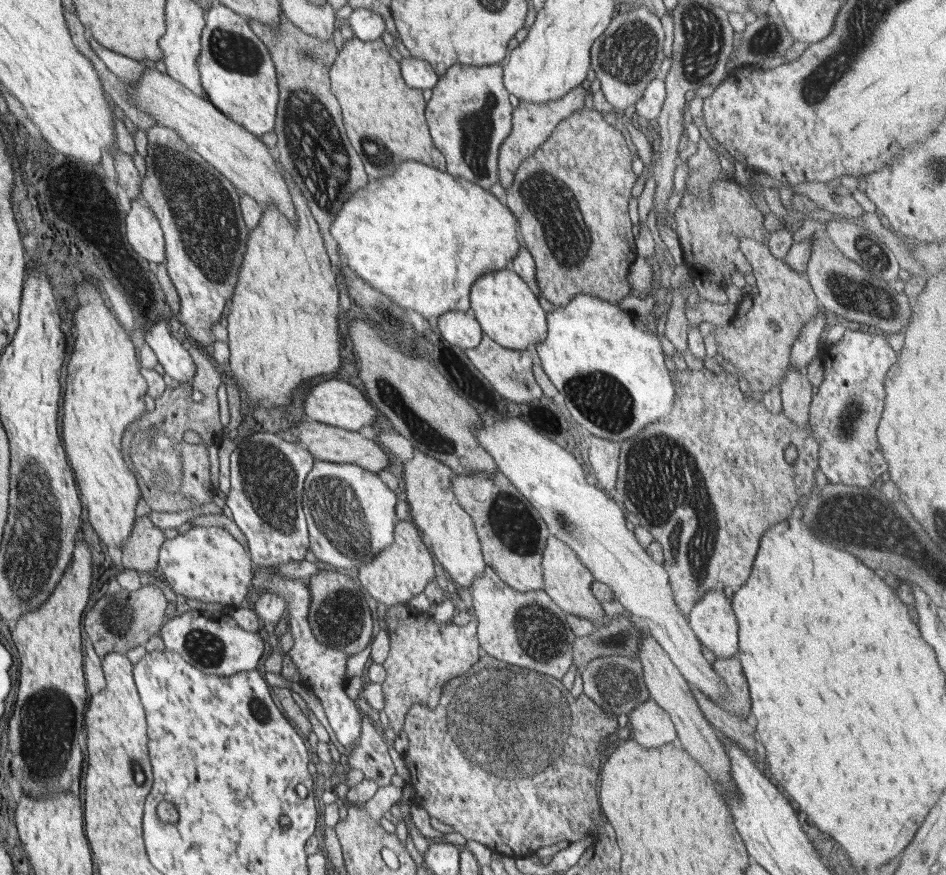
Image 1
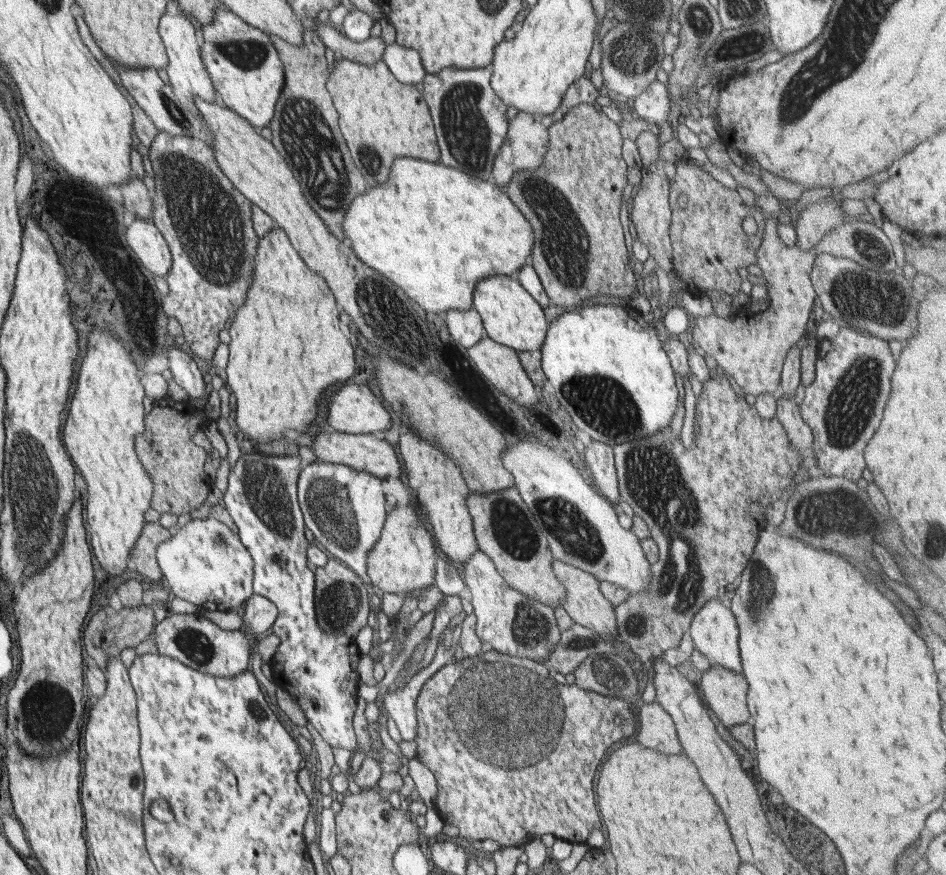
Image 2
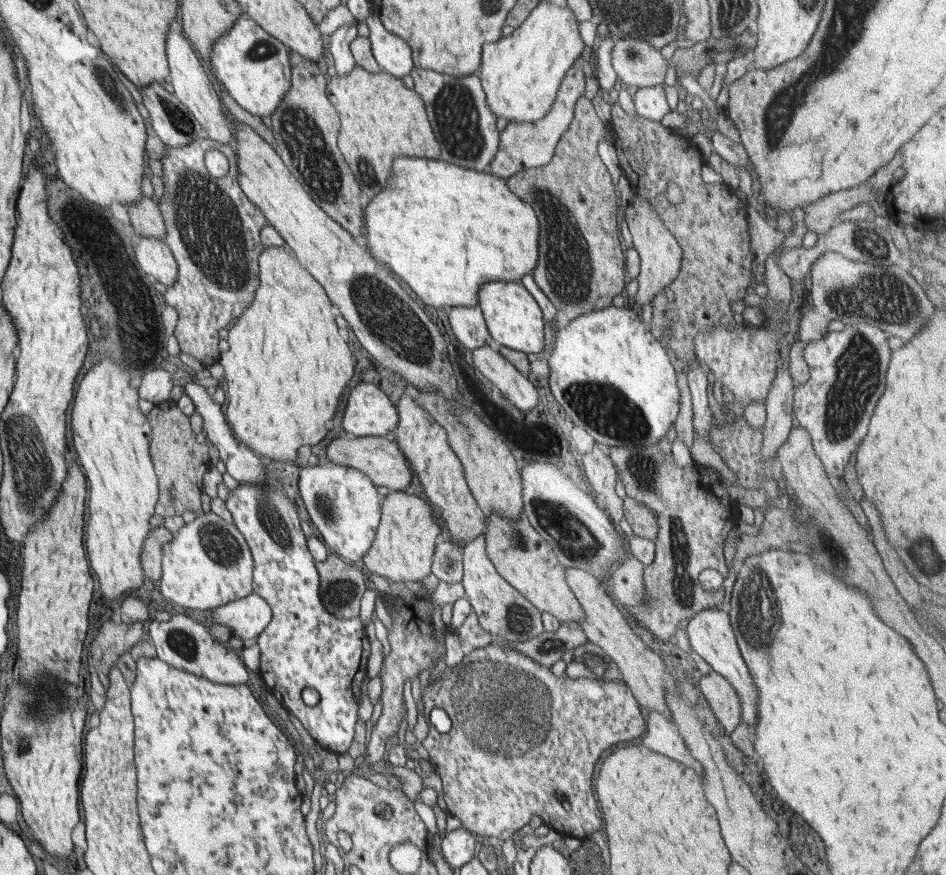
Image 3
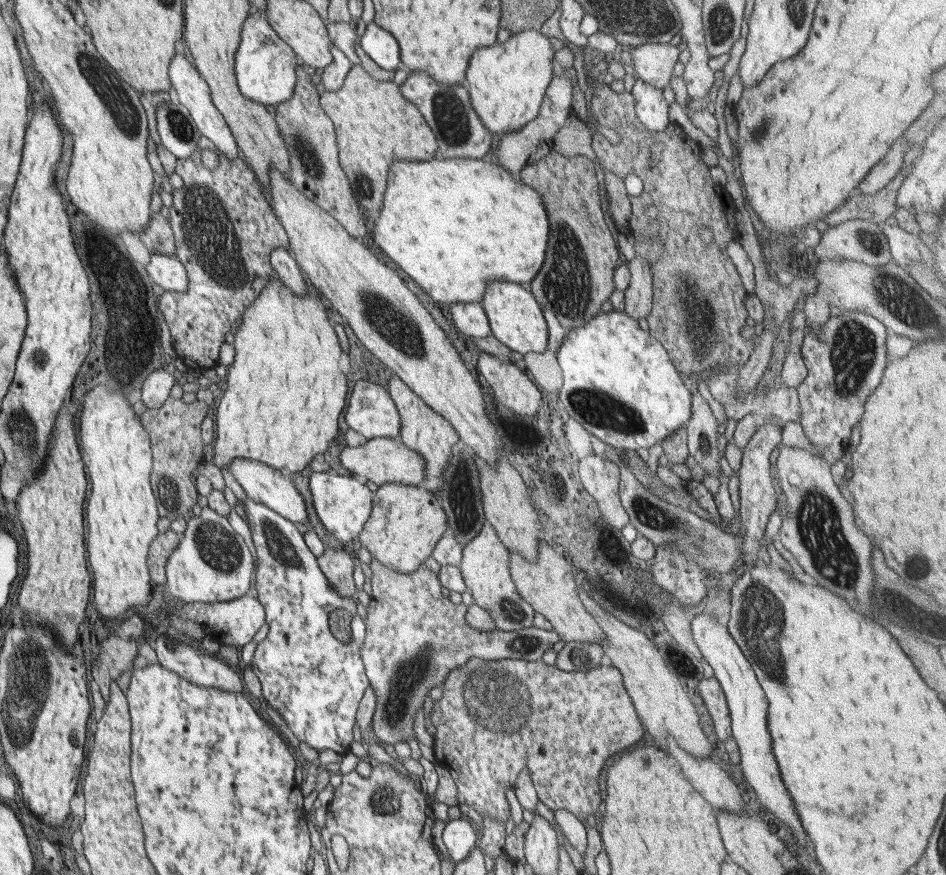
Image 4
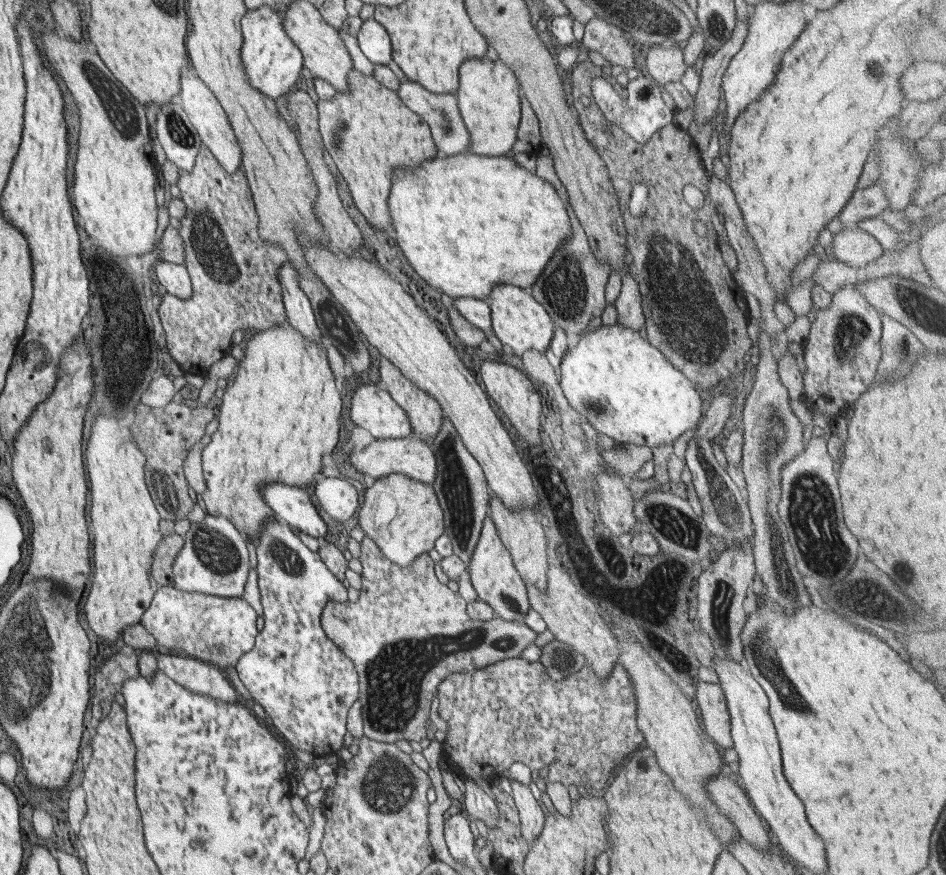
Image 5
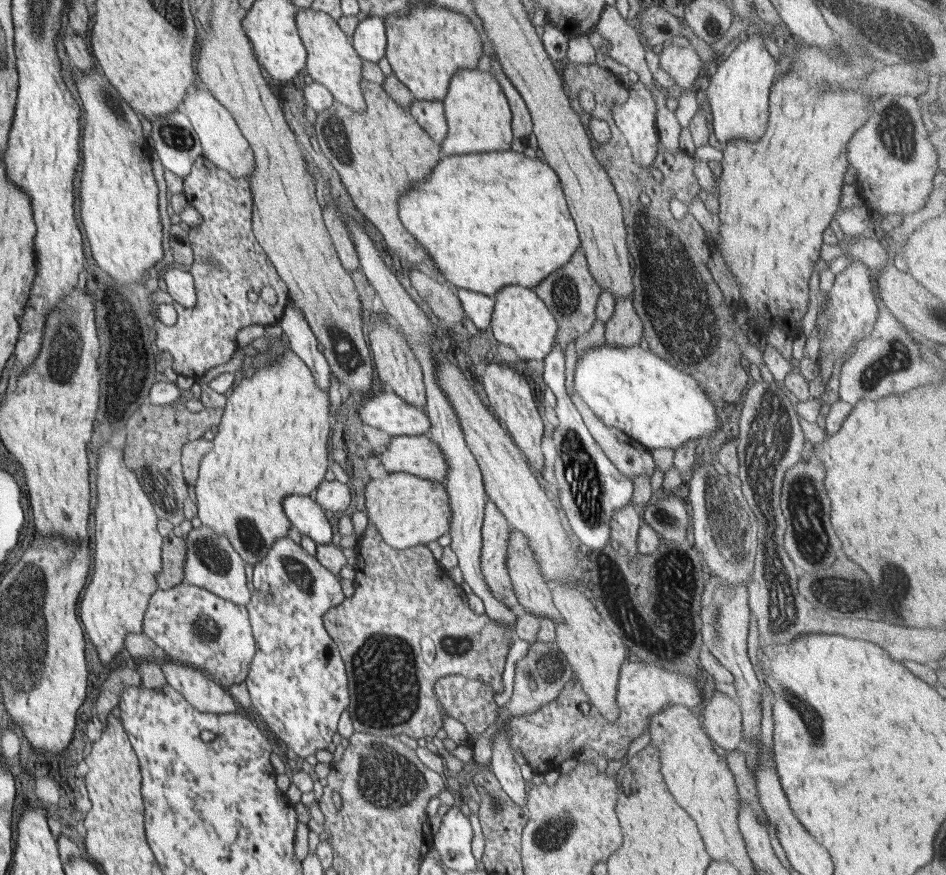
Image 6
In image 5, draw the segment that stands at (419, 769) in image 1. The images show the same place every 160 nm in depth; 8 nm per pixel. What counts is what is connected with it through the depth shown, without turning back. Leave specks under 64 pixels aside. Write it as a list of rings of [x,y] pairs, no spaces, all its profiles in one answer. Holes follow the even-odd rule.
[[[506,659],[476,670],[453,672],[439,684],[437,693],[439,717],[447,724],[442,758],[463,780],[480,776],[484,782],[493,782],[495,776],[506,775],[510,765],[520,761],[530,767],[533,781],[541,792],[546,790],[544,779],[538,775],[542,768],[548,770],[551,782],[600,790],[612,770],[644,742],[643,732],[637,725],[634,687],[620,662],[599,683],[588,664],[566,678],[553,679],[540,661]]]

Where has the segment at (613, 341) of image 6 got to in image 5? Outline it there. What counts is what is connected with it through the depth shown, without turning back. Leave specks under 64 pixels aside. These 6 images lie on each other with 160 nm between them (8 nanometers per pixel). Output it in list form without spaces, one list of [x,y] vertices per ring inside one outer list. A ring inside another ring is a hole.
[[[632,275],[626,276],[622,280],[622,292],[620,291],[618,298],[614,302],[618,313],[616,323],[639,331],[645,325],[641,300],[639,284]]]

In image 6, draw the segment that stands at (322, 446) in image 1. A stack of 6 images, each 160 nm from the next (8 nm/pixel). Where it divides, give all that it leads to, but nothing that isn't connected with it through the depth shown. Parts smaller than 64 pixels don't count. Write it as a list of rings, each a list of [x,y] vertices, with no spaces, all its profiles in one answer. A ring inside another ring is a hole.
[[[428,434],[417,436],[393,436],[386,452],[376,454],[388,473],[406,473],[444,482],[447,460]]]

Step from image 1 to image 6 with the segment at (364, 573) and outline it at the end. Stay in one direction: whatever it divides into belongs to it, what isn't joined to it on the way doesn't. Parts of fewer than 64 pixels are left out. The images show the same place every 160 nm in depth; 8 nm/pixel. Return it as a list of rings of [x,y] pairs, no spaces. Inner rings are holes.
[[[388,473],[381,479],[371,479],[365,488],[365,499],[369,524],[373,524],[383,541],[396,550],[427,545],[449,532],[452,509],[442,482],[413,474]]]

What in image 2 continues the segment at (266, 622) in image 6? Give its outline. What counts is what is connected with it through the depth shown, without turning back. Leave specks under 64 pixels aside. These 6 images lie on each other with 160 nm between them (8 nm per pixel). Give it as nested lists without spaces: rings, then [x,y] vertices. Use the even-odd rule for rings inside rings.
[[[246,447],[236,464],[229,469],[228,488],[221,496],[225,510],[230,513],[239,530],[242,544],[253,558],[253,592],[271,600],[278,609],[276,622],[271,626],[272,634],[276,634],[281,640],[269,663],[274,682],[296,699],[300,708],[303,708],[307,721],[330,746],[346,748],[354,753],[358,742],[352,727],[352,718],[356,714],[357,689],[360,682],[356,668],[361,656],[354,639],[345,634],[328,634],[317,623],[315,571],[306,557],[309,542],[304,535],[305,520],[297,497],[301,466],[302,460],[299,456],[265,455]]]

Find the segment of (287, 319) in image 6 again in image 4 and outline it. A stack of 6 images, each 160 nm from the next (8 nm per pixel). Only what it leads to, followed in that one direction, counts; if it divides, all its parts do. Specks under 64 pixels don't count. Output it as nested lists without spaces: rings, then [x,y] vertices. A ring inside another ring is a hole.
[[[284,247],[275,248],[271,252],[271,265],[287,292],[305,295],[308,292],[308,280],[298,266],[297,260]]]

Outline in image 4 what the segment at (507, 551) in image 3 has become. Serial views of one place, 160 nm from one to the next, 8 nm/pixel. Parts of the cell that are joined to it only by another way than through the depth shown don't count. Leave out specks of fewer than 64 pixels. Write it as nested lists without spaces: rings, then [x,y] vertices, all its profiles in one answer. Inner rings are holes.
[[[545,539],[537,544],[537,561],[531,563],[519,552],[509,550],[509,563],[512,580],[518,589],[519,595],[535,610],[544,615],[550,623],[552,630],[556,631],[565,642],[578,641],[590,644],[600,644],[605,637],[604,631],[586,610],[579,597],[578,584],[574,566],[566,562]]]

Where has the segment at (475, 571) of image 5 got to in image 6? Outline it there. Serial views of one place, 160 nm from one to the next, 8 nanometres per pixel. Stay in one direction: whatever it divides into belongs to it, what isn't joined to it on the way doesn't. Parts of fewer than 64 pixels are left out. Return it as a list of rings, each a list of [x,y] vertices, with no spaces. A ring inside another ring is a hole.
[[[488,498],[481,530],[481,573],[492,596],[519,615],[522,606],[507,569],[507,546],[511,530],[506,518]]]

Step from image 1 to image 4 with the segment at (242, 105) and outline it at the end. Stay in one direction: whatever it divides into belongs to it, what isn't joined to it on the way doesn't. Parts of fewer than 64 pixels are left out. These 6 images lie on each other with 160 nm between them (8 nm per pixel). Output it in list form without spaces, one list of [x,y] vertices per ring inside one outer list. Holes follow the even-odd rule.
[[[264,11],[247,17],[243,23],[240,44],[235,52],[236,82],[246,98],[272,106],[287,101],[293,95],[297,81],[297,66],[300,63],[292,47],[270,27]]]

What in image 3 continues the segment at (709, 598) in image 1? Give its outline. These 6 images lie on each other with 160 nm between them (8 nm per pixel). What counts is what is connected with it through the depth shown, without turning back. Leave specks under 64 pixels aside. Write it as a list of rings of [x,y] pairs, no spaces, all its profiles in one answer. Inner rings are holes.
[[[709,606],[702,612],[697,612],[689,620],[685,629],[694,652],[708,662],[714,671],[724,676],[736,689],[737,695],[741,698],[741,722],[748,723],[751,730],[754,731],[757,721],[757,688],[744,658],[741,656],[729,612],[722,608]]]

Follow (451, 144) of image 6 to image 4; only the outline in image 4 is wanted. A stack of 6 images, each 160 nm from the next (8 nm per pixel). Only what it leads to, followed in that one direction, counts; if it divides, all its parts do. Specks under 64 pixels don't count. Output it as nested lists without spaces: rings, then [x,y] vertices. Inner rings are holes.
[[[540,29],[513,34],[503,43],[496,42],[474,51],[469,60],[464,84],[469,90],[472,106],[488,132],[502,136],[504,132],[522,128],[539,115],[542,101],[552,85],[553,60],[556,53],[550,38],[544,36]]]

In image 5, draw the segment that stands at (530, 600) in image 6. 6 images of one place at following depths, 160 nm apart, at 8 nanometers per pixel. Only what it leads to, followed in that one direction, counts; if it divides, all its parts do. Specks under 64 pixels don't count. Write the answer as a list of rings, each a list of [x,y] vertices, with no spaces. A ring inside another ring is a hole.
[[[490,494],[489,500],[492,523],[497,528],[502,544],[510,551],[516,570],[520,573],[521,579],[526,584],[536,585],[542,592],[545,591],[549,569],[548,556],[546,555],[546,536],[540,520],[539,514],[534,514],[534,510],[526,508],[520,512],[508,510],[494,494]]]

